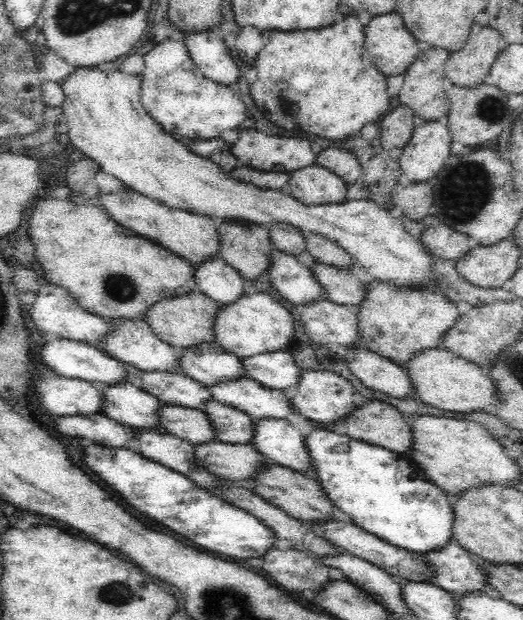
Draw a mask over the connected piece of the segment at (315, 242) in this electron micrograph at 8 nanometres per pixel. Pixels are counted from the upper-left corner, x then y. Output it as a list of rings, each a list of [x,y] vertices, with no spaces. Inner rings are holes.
[[[305,233],[307,251],[320,264],[336,266],[338,269],[349,270],[355,263],[355,260],[338,246],[334,241],[320,234]]]

